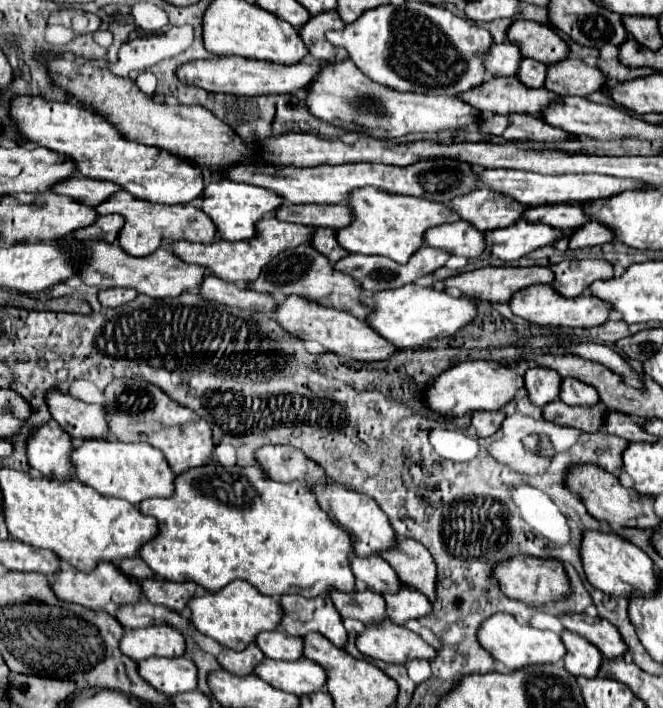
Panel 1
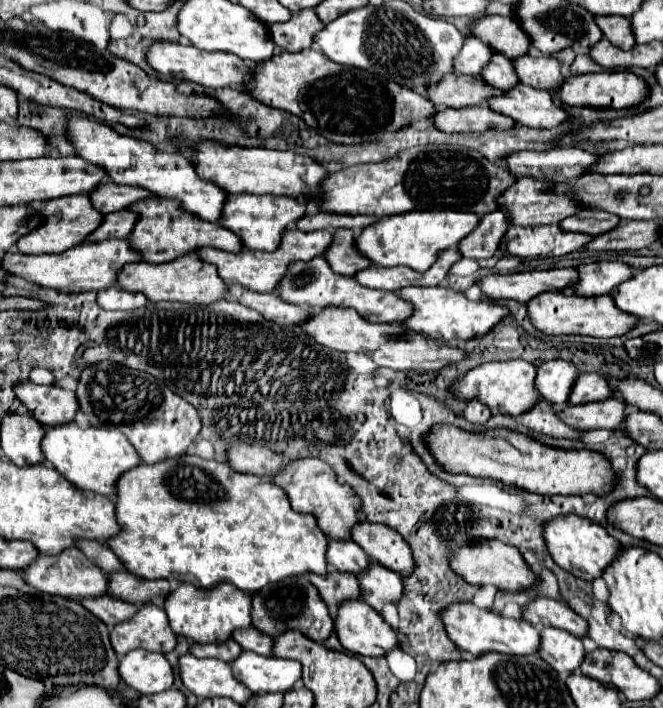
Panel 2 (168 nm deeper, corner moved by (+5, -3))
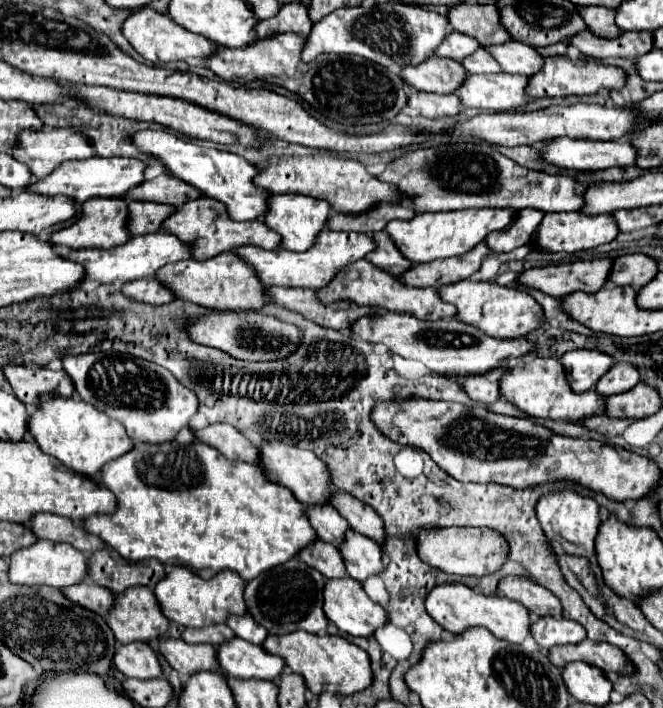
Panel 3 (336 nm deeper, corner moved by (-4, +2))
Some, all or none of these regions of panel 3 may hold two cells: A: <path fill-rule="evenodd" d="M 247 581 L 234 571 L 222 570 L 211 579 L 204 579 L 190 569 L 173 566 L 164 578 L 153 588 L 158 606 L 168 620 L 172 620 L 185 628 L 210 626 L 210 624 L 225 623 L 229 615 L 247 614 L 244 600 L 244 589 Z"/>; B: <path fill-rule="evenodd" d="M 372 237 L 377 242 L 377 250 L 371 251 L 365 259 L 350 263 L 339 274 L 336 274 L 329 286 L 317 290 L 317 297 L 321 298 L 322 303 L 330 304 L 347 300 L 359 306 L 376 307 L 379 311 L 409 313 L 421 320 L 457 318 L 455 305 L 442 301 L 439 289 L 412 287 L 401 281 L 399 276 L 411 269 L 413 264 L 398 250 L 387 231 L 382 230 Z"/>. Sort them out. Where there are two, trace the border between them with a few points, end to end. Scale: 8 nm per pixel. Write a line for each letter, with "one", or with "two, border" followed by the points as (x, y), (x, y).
A: one
B: two, border (365, 259), (382, 268), (398, 277)

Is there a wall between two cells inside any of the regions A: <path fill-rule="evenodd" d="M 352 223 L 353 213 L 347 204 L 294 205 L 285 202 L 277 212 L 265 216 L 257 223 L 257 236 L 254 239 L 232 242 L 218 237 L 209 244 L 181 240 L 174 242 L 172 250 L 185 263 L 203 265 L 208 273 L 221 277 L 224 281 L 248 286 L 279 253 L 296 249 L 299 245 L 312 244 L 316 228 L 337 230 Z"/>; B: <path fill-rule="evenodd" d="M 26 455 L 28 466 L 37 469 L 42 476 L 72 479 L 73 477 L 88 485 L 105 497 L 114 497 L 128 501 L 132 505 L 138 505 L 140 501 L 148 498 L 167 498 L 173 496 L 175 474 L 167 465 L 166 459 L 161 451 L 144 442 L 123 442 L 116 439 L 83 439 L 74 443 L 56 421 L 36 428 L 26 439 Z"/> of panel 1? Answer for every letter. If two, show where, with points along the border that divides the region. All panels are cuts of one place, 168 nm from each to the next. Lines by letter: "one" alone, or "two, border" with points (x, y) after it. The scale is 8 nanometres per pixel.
A: two, border (274, 213), (284, 221), (305, 224), (315, 228)
B: two, border (75, 443), (68, 455), (74, 476)

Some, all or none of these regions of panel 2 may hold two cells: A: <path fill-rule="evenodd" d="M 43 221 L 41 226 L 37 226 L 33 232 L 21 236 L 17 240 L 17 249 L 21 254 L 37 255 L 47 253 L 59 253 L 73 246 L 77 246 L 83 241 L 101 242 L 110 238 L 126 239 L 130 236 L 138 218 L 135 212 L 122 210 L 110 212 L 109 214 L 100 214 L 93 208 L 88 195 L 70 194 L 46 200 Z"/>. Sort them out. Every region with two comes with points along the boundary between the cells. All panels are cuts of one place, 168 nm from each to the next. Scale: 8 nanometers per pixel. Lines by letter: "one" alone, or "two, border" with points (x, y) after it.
A: two, border (104, 215), (100, 223), (85, 237), (86, 240)

